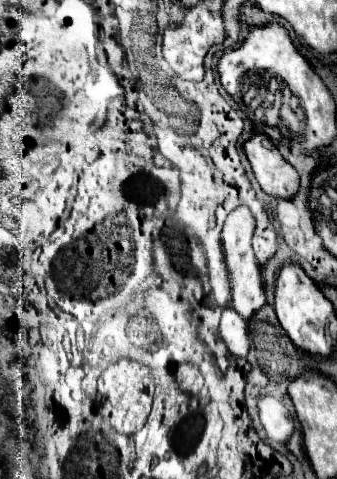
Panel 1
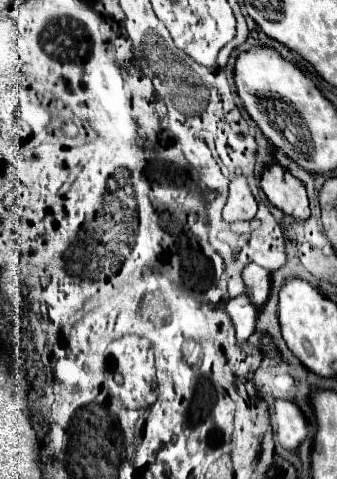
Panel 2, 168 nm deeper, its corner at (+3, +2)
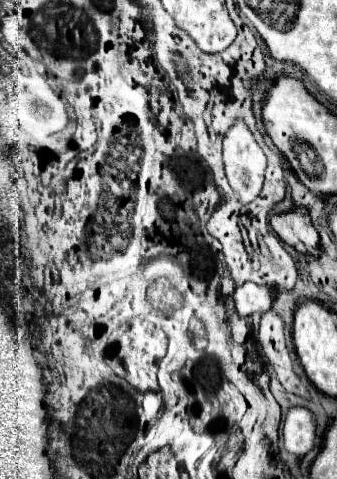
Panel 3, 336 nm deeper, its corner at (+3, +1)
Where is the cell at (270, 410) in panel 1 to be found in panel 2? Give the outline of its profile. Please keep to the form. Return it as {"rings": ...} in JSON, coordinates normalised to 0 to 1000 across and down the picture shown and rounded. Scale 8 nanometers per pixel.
{"rings":[[[858,835],[816,839],[816,881],[822,881],[822,919],[852,939],[881,939],[887,927],[911,914],[911,877],[893,852]]]}

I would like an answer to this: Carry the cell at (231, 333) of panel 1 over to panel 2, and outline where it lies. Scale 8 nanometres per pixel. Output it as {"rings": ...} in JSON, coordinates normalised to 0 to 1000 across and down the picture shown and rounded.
{"rings":[[[721,614],[721,618],[703,618],[703,622],[680,626],[674,651],[680,651],[680,664],[691,668],[691,681],[697,681],[697,693],[703,693],[703,710],[727,714],[757,689],[769,643],[745,630],[745,622],[733,614]]]}

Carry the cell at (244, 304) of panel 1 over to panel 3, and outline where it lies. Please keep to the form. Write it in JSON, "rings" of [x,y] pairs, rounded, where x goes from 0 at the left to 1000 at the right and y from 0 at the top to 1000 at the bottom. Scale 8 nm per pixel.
{"rings":[[[703,253],[662,290],[668,361],[709,424],[739,428],[774,403],[786,324],[727,257]]]}

